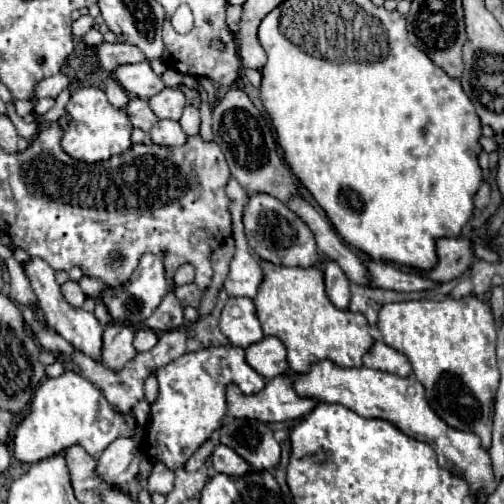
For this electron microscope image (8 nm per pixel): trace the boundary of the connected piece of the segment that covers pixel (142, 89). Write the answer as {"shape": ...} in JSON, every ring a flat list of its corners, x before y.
{"shape":[[148,62,120,66,116,68,114,76,128,94,136,94,142,100,148,100,166,88,162,76,156,74]]}

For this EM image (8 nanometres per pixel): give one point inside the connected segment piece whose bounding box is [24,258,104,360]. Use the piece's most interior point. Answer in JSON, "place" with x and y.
{"place":[80,328]}

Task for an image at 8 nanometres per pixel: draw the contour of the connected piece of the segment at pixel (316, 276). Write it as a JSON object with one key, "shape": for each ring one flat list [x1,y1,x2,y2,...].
{"shape":[[260,260,264,280,254,298,256,314,264,334,276,336,288,350,288,364,294,372,304,372,316,360,332,360,338,366,362,366,362,356,372,346,366,318,360,312,338,310,324,292,324,272,320,268,286,268]]}

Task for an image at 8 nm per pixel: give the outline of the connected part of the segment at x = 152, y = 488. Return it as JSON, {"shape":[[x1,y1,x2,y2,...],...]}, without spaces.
{"shape":[[154,464,154,470,148,478,148,492,150,494,168,494,174,488,174,472,166,466]]}

